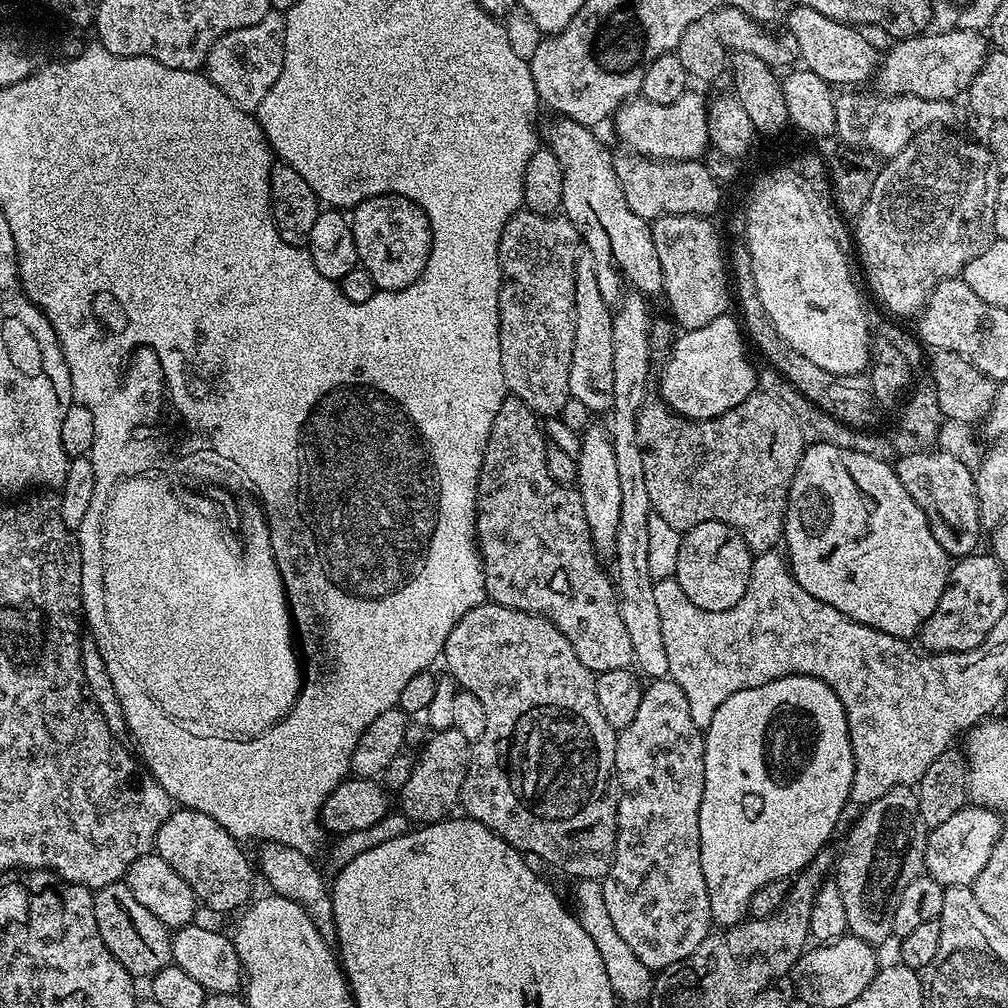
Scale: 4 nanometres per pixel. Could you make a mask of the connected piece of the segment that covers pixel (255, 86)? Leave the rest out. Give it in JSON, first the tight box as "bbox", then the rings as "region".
{"bbox":[206,10,286,113],"region":[[[270,10],[262,22],[254,22],[254,26],[242,26],[219,36],[210,50],[206,65],[208,79],[245,112],[255,113],[262,98],[266,98],[270,86],[278,82],[278,74],[282,74],[286,38],[284,17],[285,13]]]}

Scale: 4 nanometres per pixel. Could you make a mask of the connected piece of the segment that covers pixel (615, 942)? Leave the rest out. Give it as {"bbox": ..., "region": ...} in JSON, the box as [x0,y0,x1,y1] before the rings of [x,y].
{"bbox":[574,880,653,1005],"region":[[[582,880],[575,886],[577,888],[574,915],[579,920],[582,930],[590,934],[590,942],[594,942],[595,948],[598,949],[598,954],[602,957],[602,966],[606,966],[606,978],[610,978],[610,986],[617,1001],[624,1003],[625,1000],[628,1004],[643,1005],[652,992],[653,969],[642,966],[642,962],[638,962],[638,954],[634,954],[630,945],[618,935],[610,913],[606,911],[603,883],[599,880]]]}

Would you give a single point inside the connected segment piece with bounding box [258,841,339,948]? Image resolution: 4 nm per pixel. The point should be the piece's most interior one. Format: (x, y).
(290, 874)

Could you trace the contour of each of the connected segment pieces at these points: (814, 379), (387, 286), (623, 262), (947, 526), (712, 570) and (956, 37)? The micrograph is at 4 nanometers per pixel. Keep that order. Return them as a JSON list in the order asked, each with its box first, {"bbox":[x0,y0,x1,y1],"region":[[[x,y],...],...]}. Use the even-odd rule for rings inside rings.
[{"bbox":[730,234,878,428],"region":[[[737,234],[730,244],[730,276],[734,281],[734,296],[740,299],[740,312],[742,328],[747,339],[752,340],[760,347],[760,352],[765,356],[767,363],[778,369],[784,376],[785,385],[797,388],[812,404],[817,404],[826,415],[836,415],[848,428],[868,428],[876,420],[878,405],[872,398],[871,391],[855,388],[852,382],[845,382],[840,378],[833,378],[822,366],[814,366],[806,354],[798,354],[794,346],[790,346],[778,334],[774,322],[766,314],[762,306],[762,298],[758,298],[758,286],[754,282],[754,270],[750,262],[748,246],[743,235]]]},{"bbox":[350,194,432,292],"region":[[[385,194],[364,200],[350,212],[356,259],[381,292],[397,292],[422,274],[432,249],[432,227],[426,214],[404,196]]]},{"bbox":[547,118,664,306],"region":[[[556,118],[548,128],[547,147],[558,158],[558,166],[562,166],[562,202],[560,208],[563,215],[567,216],[573,226],[578,230],[580,239],[594,254],[594,266],[598,274],[598,290],[602,290],[602,298],[612,306],[619,301],[626,285],[623,280],[629,280],[635,291],[644,293],[645,297],[659,297],[664,290],[662,266],[658,262],[658,250],[654,250],[654,238],[649,221],[638,218],[626,206],[626,198],[622,194],[622,186],[614,174],[612,165],[613,153],[608,153],[608,148],[595,136],[593,129],[587,124],[579,124],[573,120]]]},{"bbox":[894,450,982,558],"region":[[[929,450],[927,452],[910,452],[899,457],[894,467],[902,486],[906,486],[906,494],[918,502],[918,510],[926,514],[926,522],[930,526],[930,534],[934,534],[934,542],[942,546],[942,550],[950,558],[971,556],[977,551],[980,544],[982,529],[980,526],[980,507],[978,506],[978,494],[976,493],[976,477],[973,469],[967,468],[956,457],[941,450]]]},{"bbox":[674,520,754,612],"region":[[[715,520],[702,522],[683,533],[678,546],[678,566],[674,579],[682,586],[686,598],[702,610],[725,612],[746,594],[754,553],[748,549],[742,534]]]},{"bbox":[874,26,990,101],"region":[[[953,26],[949,32],[929,31],[896,40],[888,53],[883,53],[874,73],[874,84],[885,96],[917,96],[927,100],[955,101],[967,93],[974,74],[982,70],[990,44],[981,33]]]}]

